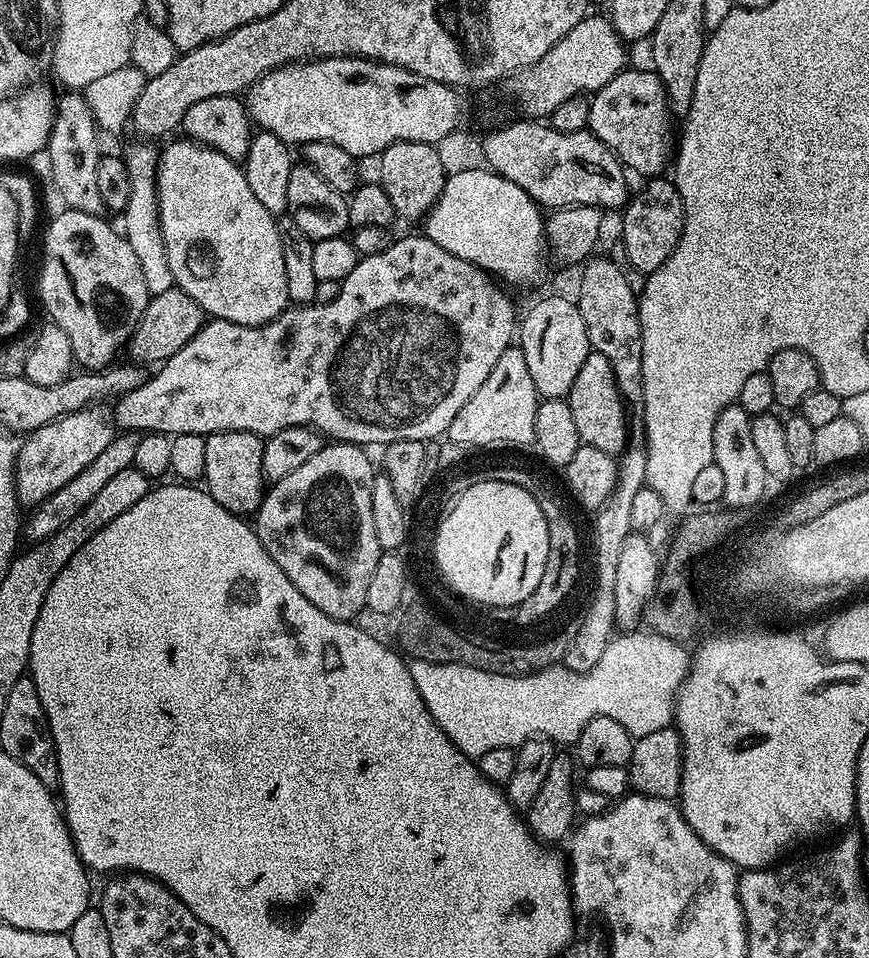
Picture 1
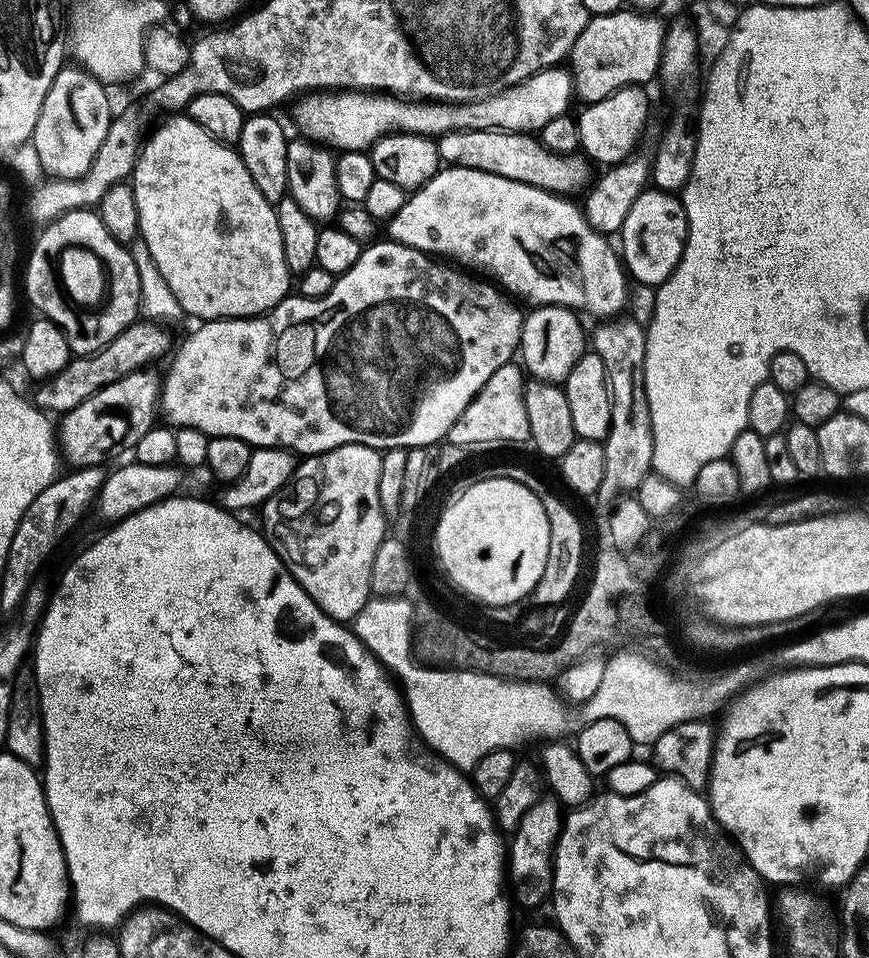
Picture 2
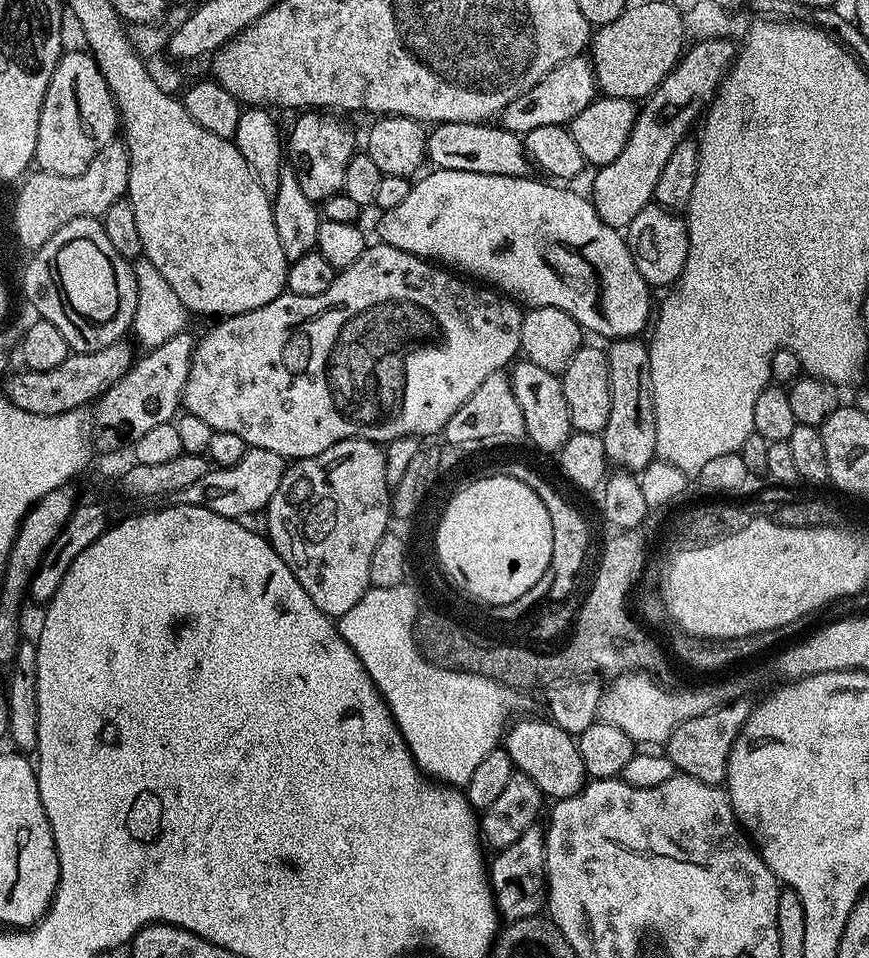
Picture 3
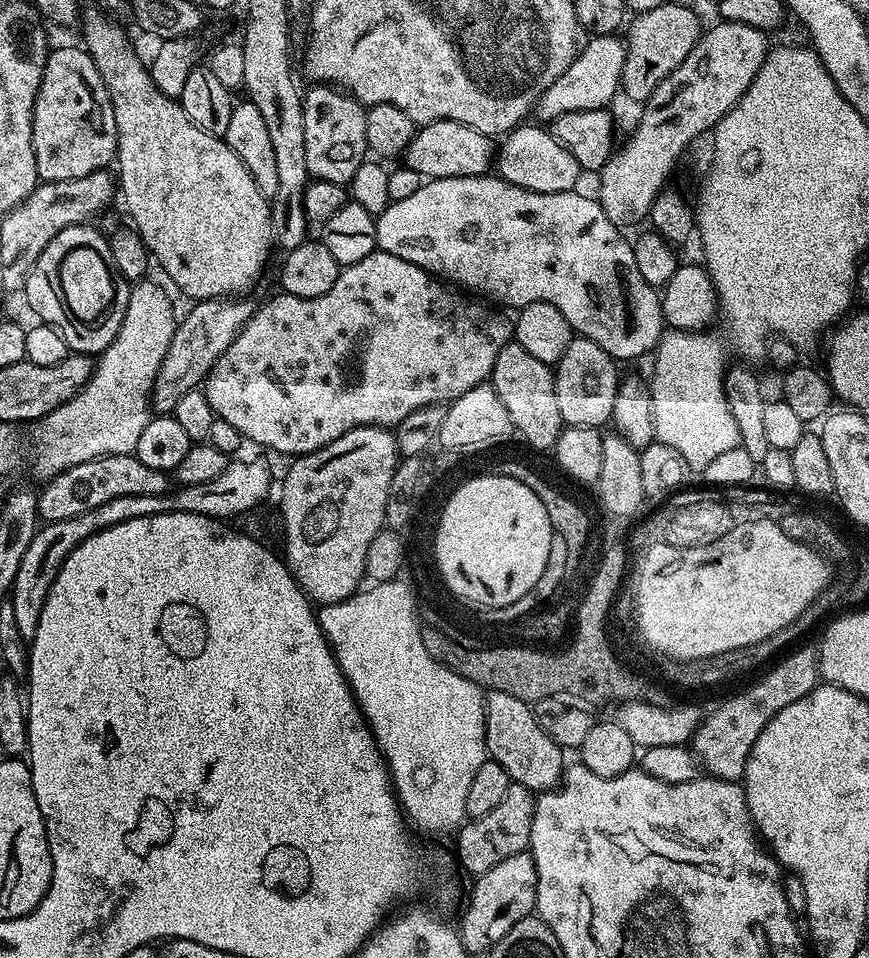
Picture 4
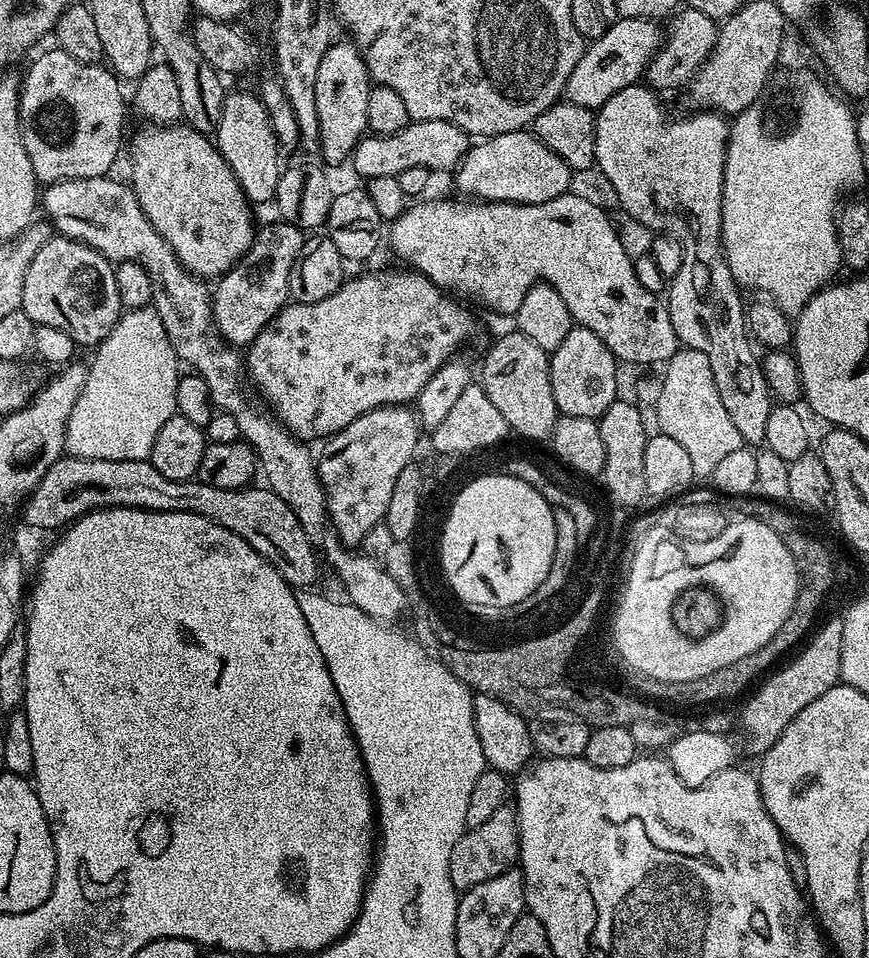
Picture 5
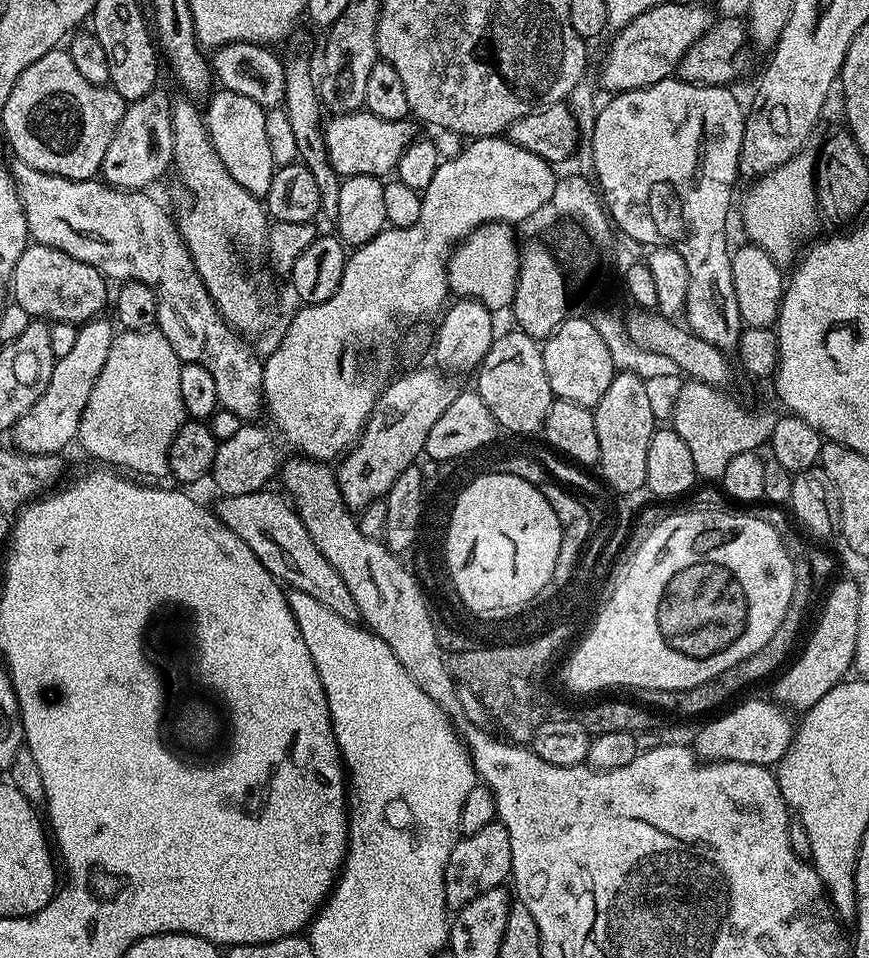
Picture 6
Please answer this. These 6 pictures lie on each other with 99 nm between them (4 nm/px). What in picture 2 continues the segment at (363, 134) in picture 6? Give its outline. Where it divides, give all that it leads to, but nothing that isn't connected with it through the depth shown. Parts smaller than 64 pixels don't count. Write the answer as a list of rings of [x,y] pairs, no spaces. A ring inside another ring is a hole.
[[[494,128],[473,132],[445,132],[436,140],[436,148],[445,165],[498,174],[502,178],[526,182],[547,192],[572,194],[568,192],[576,192],[584,183],[589,183],[589,161],[583,155],[580,157],[553,151],[541,144],[535,135],[526,132],[502,132]]]

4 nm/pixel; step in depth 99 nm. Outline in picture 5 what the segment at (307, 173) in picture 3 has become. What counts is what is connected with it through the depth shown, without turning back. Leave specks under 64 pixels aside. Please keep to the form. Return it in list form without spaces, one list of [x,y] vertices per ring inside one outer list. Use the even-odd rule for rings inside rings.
[[[337,39],[328,47],[326,54],[322,54],[322,62],[318,66],[318,79],[314,82],[314,103],[318,106],[318,130],[320,131],[319,155],[324,156],[325,165],[340,164],[343,160],[345,163],[358,146],[358,142],[363,140],[368,132],[366,122],[366,98],[370,87],[368,67],[351,39],[343,39]]]

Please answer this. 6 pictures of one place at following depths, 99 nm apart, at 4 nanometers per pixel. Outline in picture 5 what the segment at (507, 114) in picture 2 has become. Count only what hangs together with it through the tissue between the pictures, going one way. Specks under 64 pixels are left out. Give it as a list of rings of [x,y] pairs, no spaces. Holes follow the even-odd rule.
[[[625,16],[617,19],[616,24],[610,26],[610,30],[606,30],[606,34],[602,34],[600,40],[591,41],[585,47],[584,53],[578,58],[578,66],[570,70],[570,78],[564,87],[564,96],[578,106],[598,110],[610,98],[614,98],[618,90],[626,90],[626,86],[641,83],[642,77],[647,73],[648,63],[656,57],[662,43],[662,28],[656,24],[659,23],[647,16]]]

